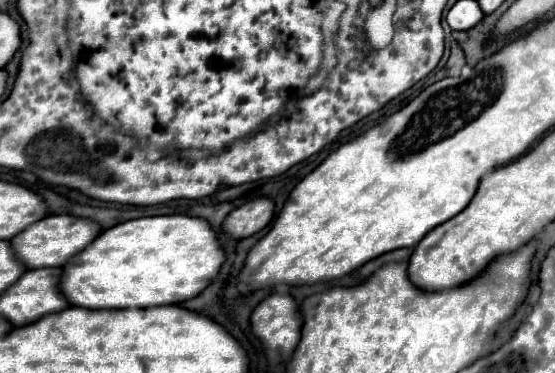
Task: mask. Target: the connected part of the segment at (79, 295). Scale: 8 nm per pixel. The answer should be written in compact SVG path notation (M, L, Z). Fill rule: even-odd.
M149 216L115 224L79 258L63 266L63 294L71 306L149 308L185 302L203 292L219 272L225 252L209 222L191 216Z

